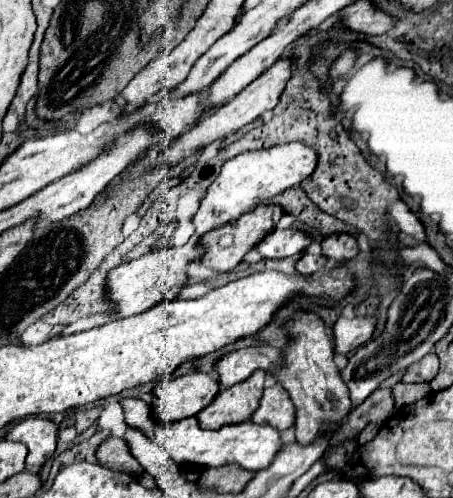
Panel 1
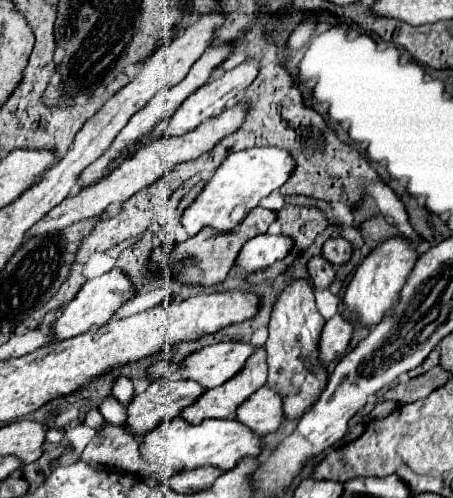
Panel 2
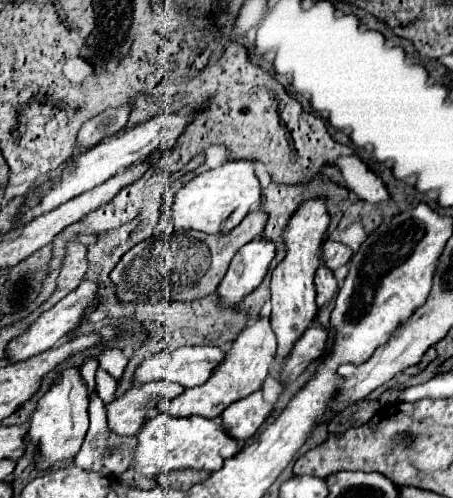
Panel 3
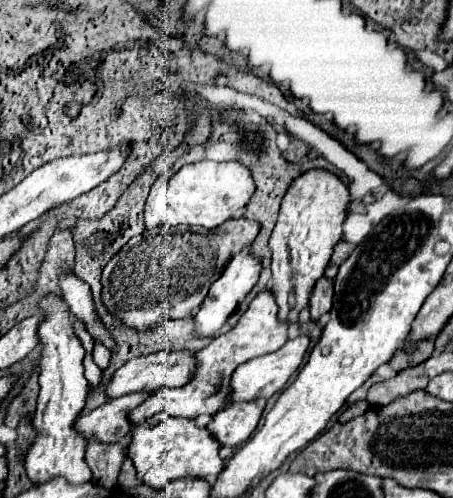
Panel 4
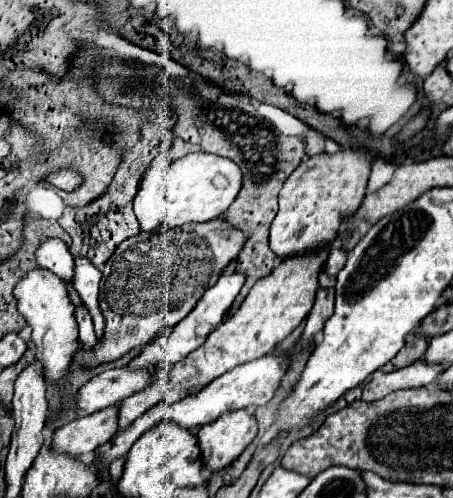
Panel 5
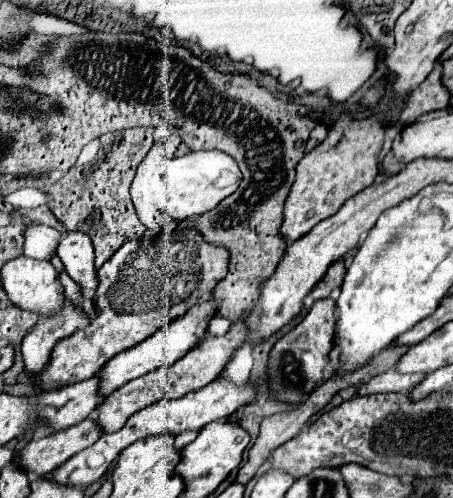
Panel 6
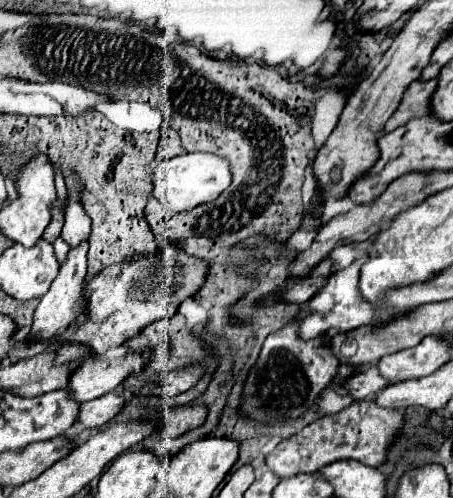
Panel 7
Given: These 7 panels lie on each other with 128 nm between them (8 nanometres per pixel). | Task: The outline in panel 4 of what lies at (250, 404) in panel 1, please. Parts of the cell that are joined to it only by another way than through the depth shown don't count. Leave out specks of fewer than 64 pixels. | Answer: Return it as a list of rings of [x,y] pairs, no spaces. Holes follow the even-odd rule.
[[[260,292],[248,306],[248,310],[242,314],[240,322],[222,336],[212,338],[212,342],[196,354],[198,358],[198,370],[194,378],[182,386],[182,388],[164,388],[152,392],[136,410],[130,412],[130,422],[132,426],[144,422],[146,418],[164,412],[168,416],[186,416],[186,418],[198,418],[200,414],[210,414],[214,416],[220,408],[226,406],[226,398],[230,392],[230,378],[232,372],[258,356],[266,356],[270,352],[276,352],[282,348],[288,340],[288,326],[278,320],[278,306],[272,296],[272,292]]]

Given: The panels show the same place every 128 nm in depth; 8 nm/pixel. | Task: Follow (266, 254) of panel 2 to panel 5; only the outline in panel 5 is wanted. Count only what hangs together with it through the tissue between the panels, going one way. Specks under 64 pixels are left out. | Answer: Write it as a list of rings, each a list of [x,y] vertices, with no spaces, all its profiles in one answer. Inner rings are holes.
[[[226,272],[226,274],[222,274],[220,280],[218,280],[212,288],[208,288],[208,290],[204,292],[204,296],[202,296],[200,302],[196,304],[196,308],[194,308],[184,320],[180,320],[168,334],[162,334],[162,336],[158,336],[156,340],[152,340],[152,342],[142,350],[142,354],[136,356],[136,358],[130,362],[130,366],[142,368],[142,366],[156,366],[156,364],[162,364],[162,362],[174,364],[174,362],[180,362],[182,358],[186,358],[186,356],[188,356],[190,352],[194,352],[196,348],[200,348],[200,346],[204,344],[204,340],[208,338],[208,334],[224,320],[226,312],[230,310],[230,306],[232,306],[234,298],[238,296],[240,288],[244,286],[244,282],[246,282],[246,276],[240,274],[240,272]]]

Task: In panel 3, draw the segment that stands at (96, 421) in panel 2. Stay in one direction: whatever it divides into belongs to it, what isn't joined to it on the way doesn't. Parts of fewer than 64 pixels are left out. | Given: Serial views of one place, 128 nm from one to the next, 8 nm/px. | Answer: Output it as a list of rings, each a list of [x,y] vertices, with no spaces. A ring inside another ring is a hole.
[[[86,358],[85,362],[81,368],[81,374],[88,386],[88,399],[90,394],[95,389],[95,373],[99,367],[99,362],[93,358]]]

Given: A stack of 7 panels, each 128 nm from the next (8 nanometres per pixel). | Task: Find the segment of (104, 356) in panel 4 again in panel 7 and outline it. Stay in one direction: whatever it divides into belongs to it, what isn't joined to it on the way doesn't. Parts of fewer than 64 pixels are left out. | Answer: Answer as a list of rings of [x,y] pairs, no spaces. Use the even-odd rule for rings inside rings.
[[[76,174],[68,176],[66,180],[70,190],[70,204],[66,208],[66,222],[62,228],[62,238],[70,248],[76,248],[76,244],[82,244],[90,238],[90,218],[86,216],[80,198],[78,198],[78,178]]]

